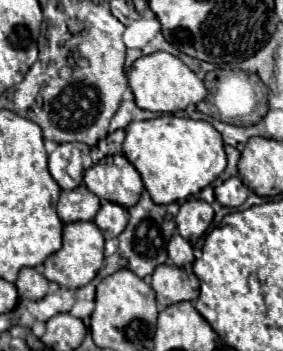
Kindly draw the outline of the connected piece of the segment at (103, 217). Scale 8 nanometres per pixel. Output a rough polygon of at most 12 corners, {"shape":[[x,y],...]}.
{"shape":[[102,202],[94,222],[102,232],[120,236],[128,210]]}

